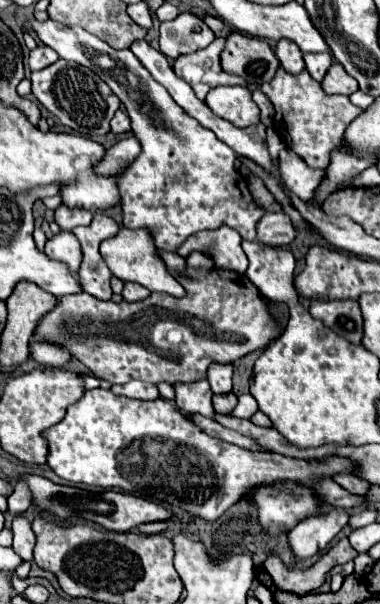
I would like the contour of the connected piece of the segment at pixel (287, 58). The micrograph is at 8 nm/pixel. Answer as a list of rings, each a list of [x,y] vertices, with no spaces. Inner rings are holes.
[[[280,40],[276,44],[276,56],[282,64],[282,68],[290,74],[300,74],[304,70],[304,58],[302,58],[302,50],[296,46],[296,42],[292,40]]]

